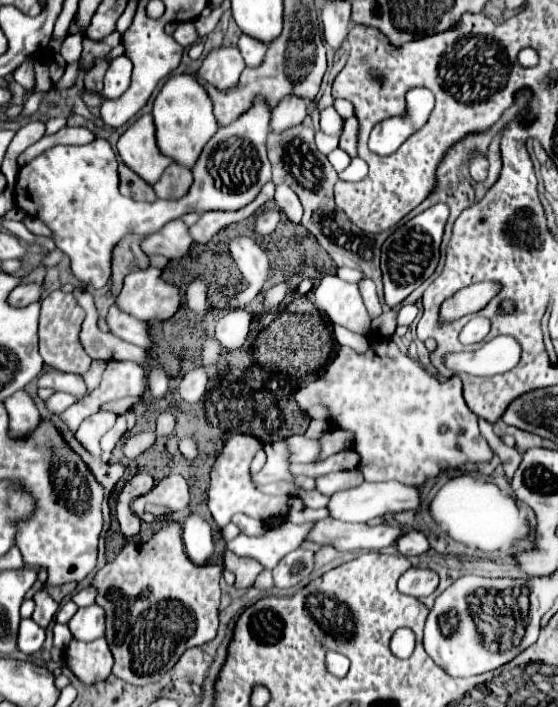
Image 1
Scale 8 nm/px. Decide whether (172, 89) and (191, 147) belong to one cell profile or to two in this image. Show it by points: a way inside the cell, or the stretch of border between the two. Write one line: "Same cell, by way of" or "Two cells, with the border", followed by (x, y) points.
Same cell, by way of (183, 127)

